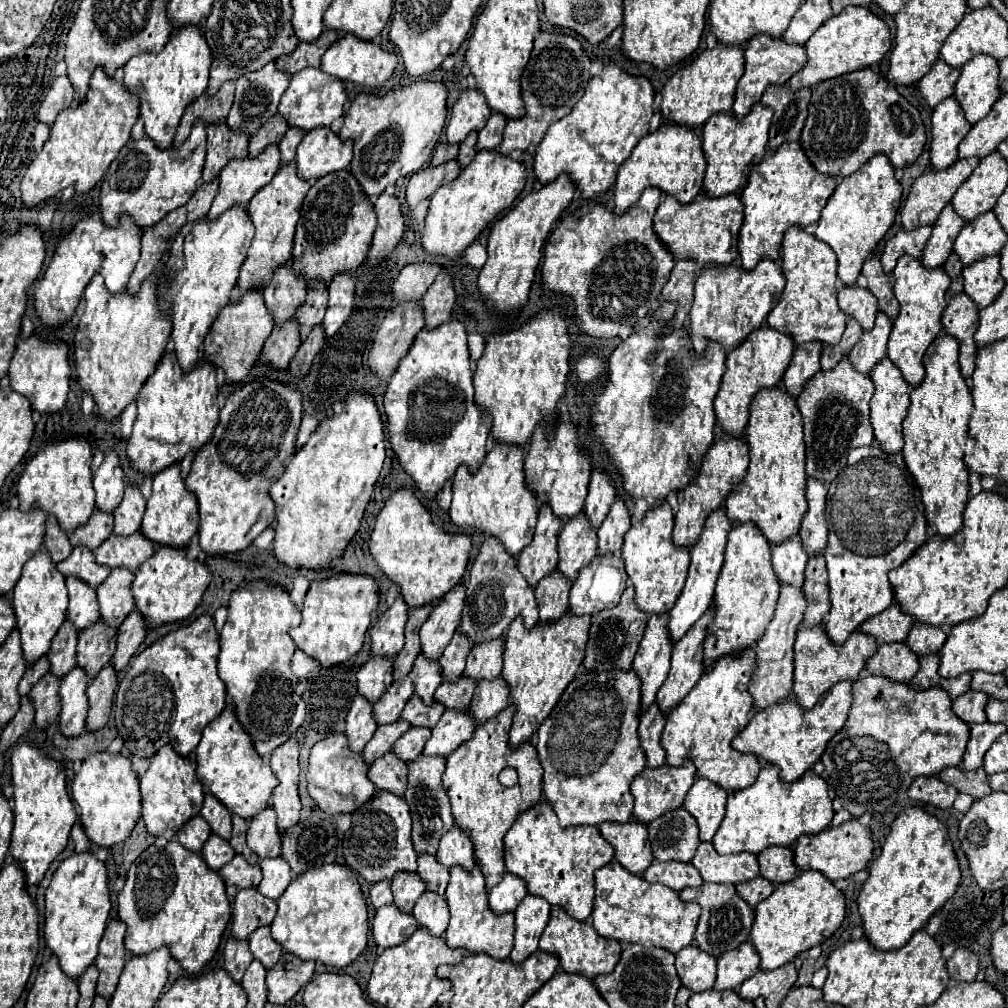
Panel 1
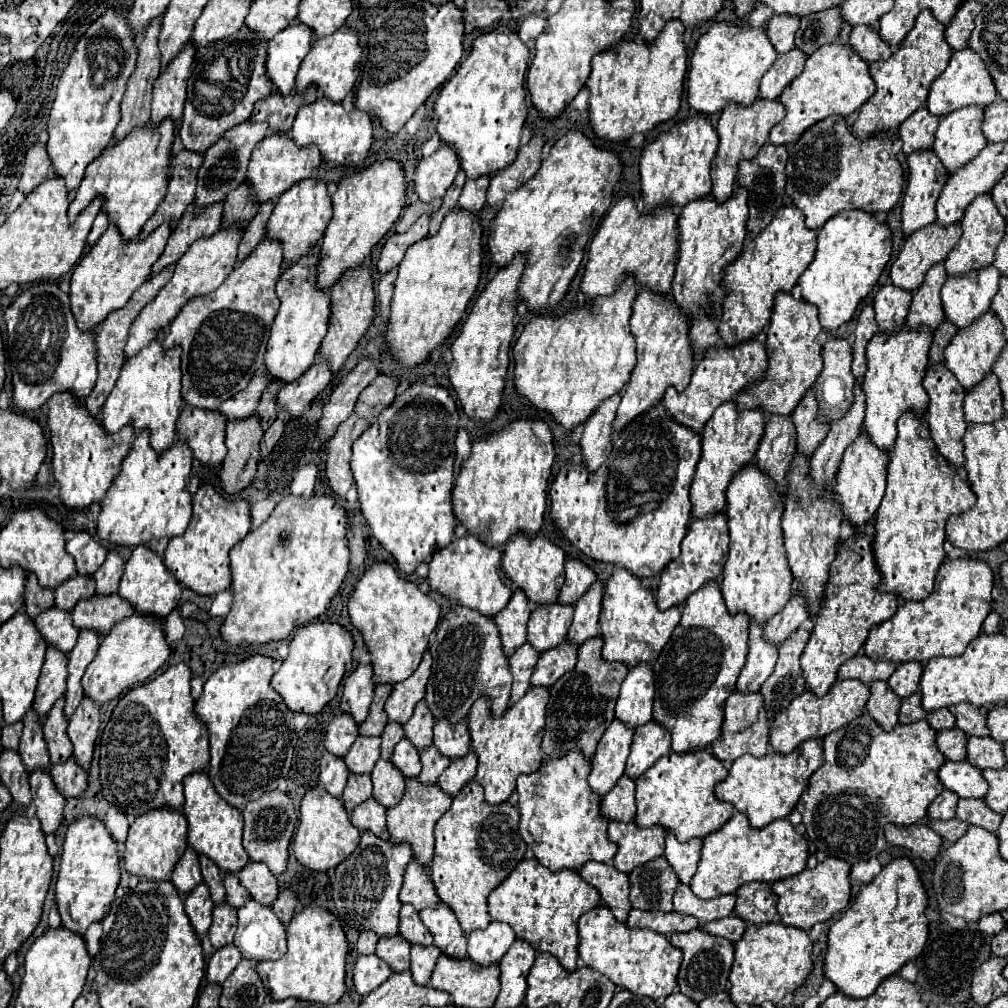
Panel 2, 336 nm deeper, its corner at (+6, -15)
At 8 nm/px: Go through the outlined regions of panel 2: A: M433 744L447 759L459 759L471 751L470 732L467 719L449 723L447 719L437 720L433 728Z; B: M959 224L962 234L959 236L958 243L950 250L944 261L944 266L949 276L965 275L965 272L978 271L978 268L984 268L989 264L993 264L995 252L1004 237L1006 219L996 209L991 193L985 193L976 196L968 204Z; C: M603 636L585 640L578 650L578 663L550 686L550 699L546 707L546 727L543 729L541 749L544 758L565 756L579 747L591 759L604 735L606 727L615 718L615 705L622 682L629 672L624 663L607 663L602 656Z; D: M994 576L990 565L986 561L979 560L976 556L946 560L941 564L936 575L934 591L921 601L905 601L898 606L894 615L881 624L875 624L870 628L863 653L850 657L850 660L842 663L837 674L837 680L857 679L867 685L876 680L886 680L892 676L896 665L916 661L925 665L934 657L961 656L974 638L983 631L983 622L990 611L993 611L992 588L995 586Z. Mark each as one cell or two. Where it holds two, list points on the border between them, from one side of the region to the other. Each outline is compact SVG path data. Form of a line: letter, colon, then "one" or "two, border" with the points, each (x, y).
A: one
B: one
C: one
D: two, border (862, 653), (874, 659), (884, 659), (896, 664)

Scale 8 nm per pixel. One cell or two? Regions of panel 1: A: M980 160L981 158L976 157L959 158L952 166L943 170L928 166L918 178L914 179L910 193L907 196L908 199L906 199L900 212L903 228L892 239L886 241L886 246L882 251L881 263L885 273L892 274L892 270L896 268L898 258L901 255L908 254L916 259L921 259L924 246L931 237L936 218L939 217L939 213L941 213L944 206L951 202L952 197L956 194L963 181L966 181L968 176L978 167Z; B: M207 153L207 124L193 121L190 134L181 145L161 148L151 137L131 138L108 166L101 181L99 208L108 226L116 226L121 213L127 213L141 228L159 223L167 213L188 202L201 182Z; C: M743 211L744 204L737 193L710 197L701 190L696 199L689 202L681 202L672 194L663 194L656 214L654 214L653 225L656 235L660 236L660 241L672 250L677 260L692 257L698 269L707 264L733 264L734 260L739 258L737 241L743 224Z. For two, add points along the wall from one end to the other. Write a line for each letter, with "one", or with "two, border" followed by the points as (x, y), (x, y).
A: two, border (932, 224), (922, 224), (911, 229), (903, 228)
B: one
C: one

